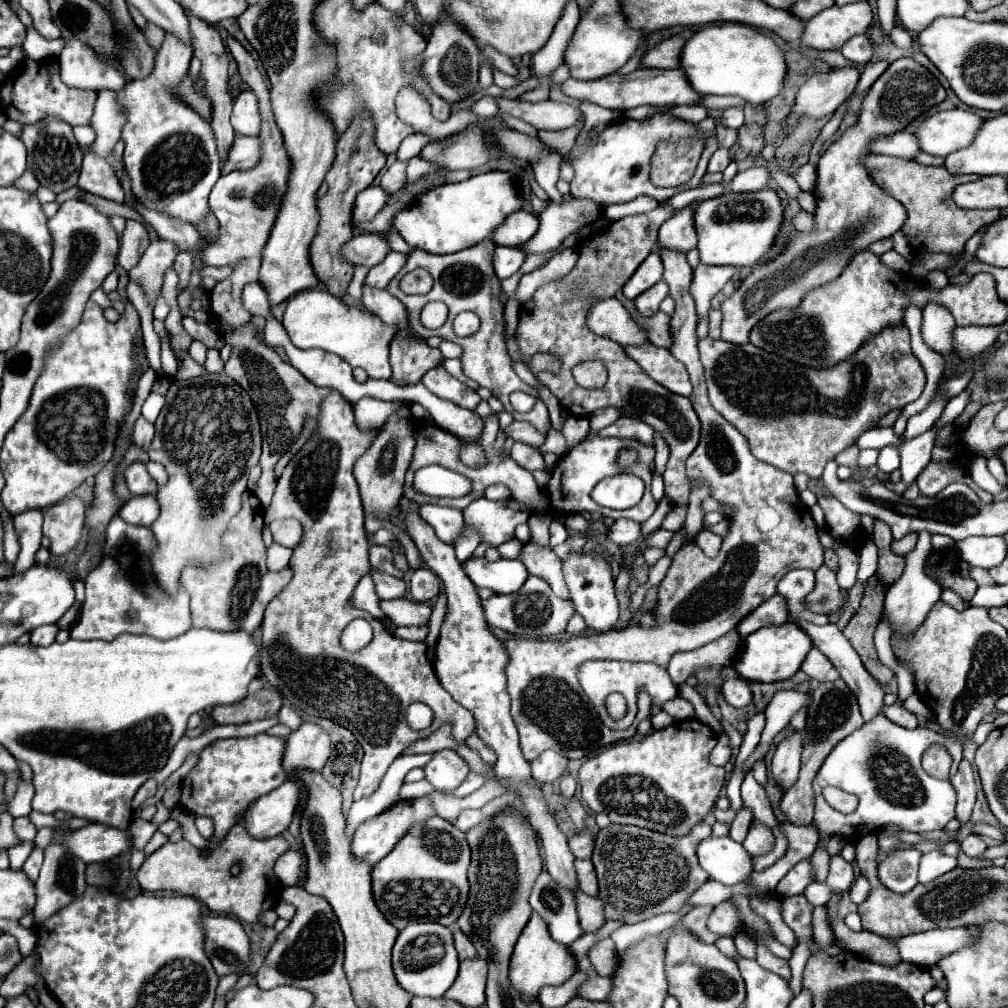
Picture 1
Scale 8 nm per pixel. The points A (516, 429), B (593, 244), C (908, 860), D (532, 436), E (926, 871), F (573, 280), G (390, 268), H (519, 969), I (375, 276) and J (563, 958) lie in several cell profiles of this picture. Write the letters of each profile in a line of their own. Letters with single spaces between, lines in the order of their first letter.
A D
B F
C
E
G I
H J

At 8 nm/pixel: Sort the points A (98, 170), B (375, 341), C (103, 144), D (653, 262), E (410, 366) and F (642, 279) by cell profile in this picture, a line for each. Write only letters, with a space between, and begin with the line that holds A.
A
B
C
D F
E

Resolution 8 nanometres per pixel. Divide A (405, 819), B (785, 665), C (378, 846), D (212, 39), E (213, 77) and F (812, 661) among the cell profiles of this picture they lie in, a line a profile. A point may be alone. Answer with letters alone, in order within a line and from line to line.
A C
B
D E
F

